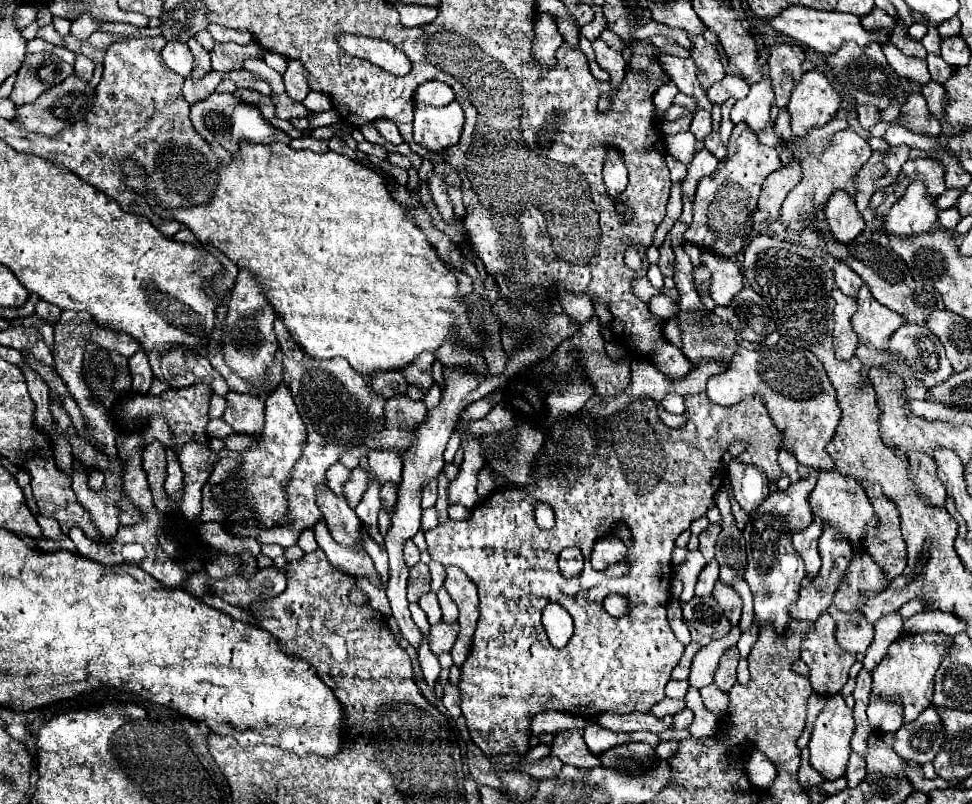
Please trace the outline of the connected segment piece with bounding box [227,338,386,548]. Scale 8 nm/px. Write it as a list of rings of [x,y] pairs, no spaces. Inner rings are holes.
[[[284,338],[278,342],[284,354],[282,356],[284,376],[290,378],[290,392],[308,428],[306,450],[302,452],[298,466],[294,466],[290,486],[286,486],[288,504],[290,504],[290,526],[259,529],[256,526],[243,526],[236,523],[236,526],[231,525],[227,532],[238,538],[252,536],[261,545],[278,544],[282,548],[290,548],[296,544],[302,530],[312,528],[314,522],[322,518],[322,512],[318,510],[318,504],[316,504],[316,490],[326,486],[326,470],[332,464],[340,462],[344,452],[356,448],[358,444],[364,444],[366,436],[374,438],[378,432],[384,430],[386,398],[376,394],[370,386],[370,380],[358,374],[344,358],[314,360],[308,354],[304,354],[304,350],[290,338]]]

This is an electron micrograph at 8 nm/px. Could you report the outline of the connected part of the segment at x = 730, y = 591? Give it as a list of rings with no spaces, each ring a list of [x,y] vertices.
[[[718,582],[714,586],[714,594],[716,602],[722,606],[726,618],[730,620],[732,626],[738,626],[738,620],[740,620],[740,610],[742,610],[742,600],[740,596],[734,592],[734,588],[730,586],[722,586],[722,582]]]

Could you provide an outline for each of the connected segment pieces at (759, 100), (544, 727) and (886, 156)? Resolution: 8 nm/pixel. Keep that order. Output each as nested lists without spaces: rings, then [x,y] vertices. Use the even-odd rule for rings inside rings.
[[[764,74],[762,84],[750,86],[750,94],[744,100],[738,100],[732,108],[732,122],[734,124],[748,124],[752,132],[760,132],[770,124],[770,104],[774,94],[770,90],[770,80]]]
[[[546,710],[542,714],[538,714],[536,718],[532,718],[532,736],[540,736],[540,734],[558,734],[560,730],[566,730],[568,726],[578,726],[584,728],[586,720],[580,716],[572,716],[566,712],[556,712],[556,710]]]
[[[894,146],[886,152],[872,152],[870,160],[856,174],[856,206],[866,210],[872,194],[896,182],[902,164],[910,160],[910,146]]]

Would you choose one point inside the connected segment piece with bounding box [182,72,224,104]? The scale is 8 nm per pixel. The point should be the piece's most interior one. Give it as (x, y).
(194, 92)

